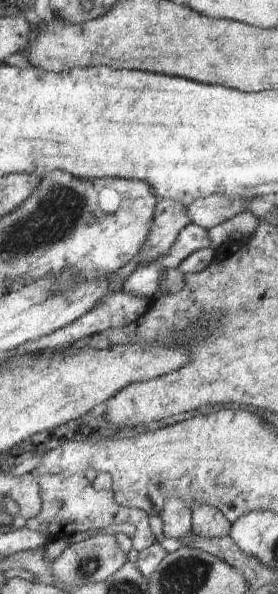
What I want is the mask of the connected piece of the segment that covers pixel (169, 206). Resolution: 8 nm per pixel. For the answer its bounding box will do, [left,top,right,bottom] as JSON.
[138,199,192,268]

